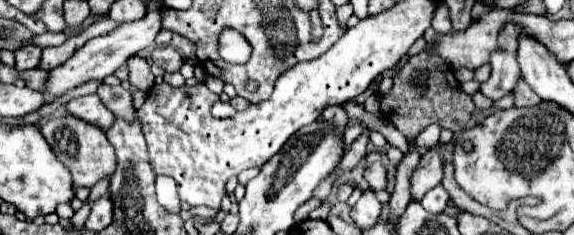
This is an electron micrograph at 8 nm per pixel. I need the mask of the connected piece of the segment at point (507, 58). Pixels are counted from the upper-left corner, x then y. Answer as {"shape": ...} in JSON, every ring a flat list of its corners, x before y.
{"shape":[[506,24,504,32,500,34,502,50,494,52,490,58,492,74,486,82,482,82,480,92,490,100,500,100,510,94,520,80,520,68,516,62,516,26]]}

